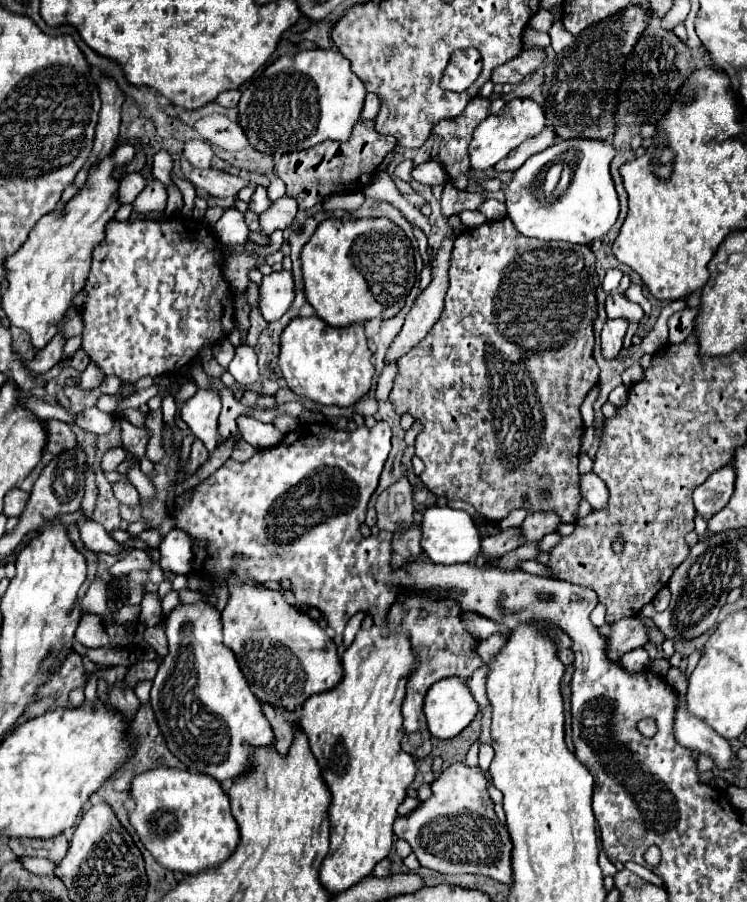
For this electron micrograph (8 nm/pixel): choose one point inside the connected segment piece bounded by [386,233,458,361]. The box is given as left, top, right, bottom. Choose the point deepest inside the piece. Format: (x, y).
(428, 306)

